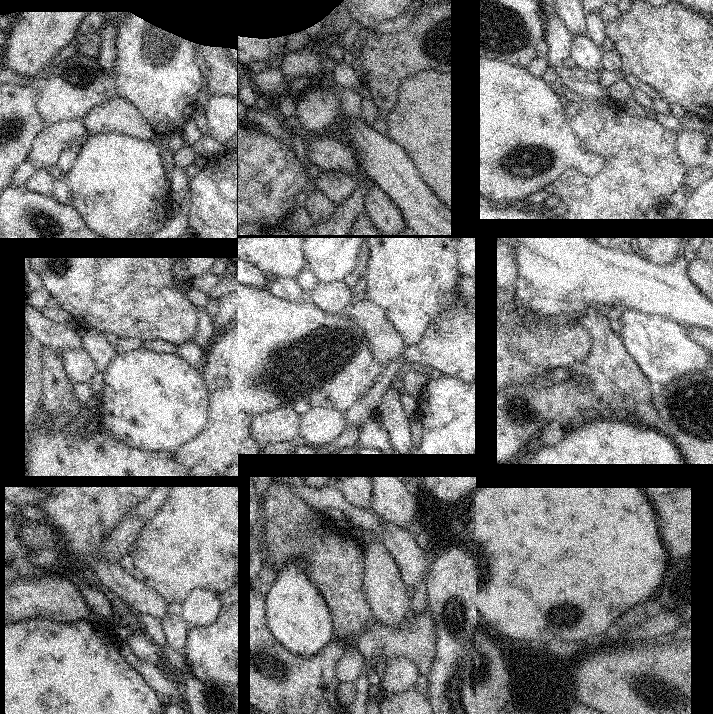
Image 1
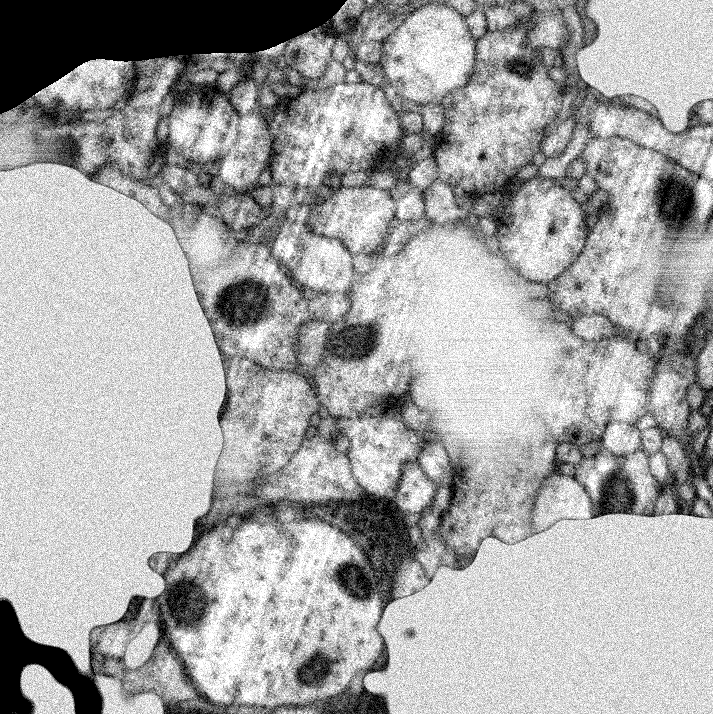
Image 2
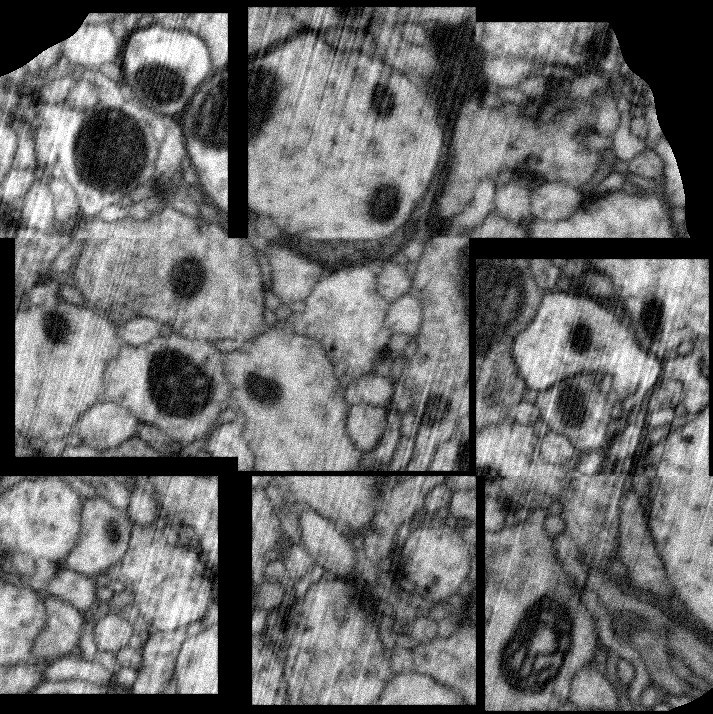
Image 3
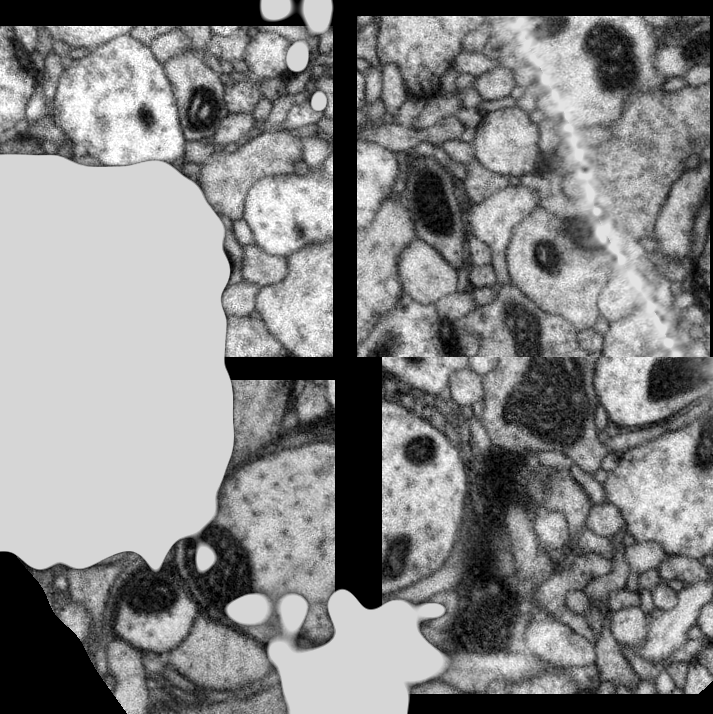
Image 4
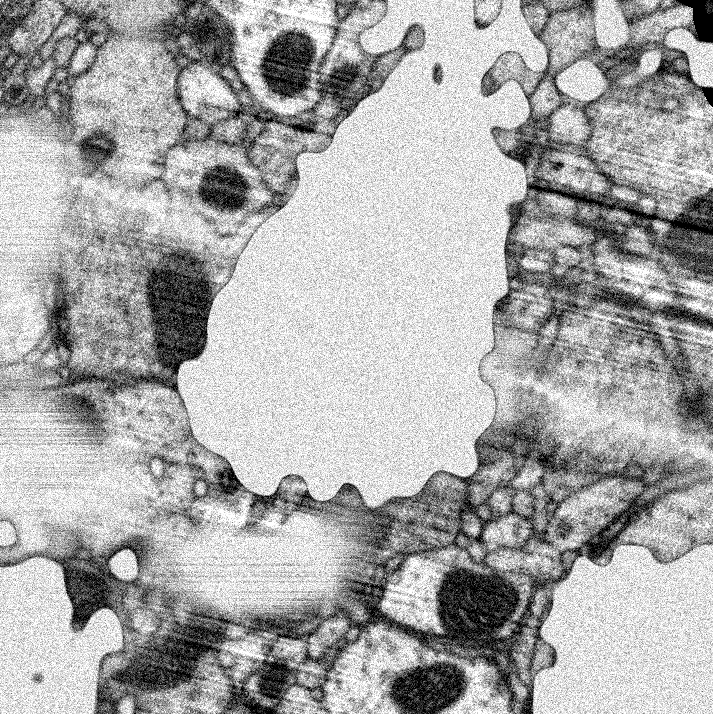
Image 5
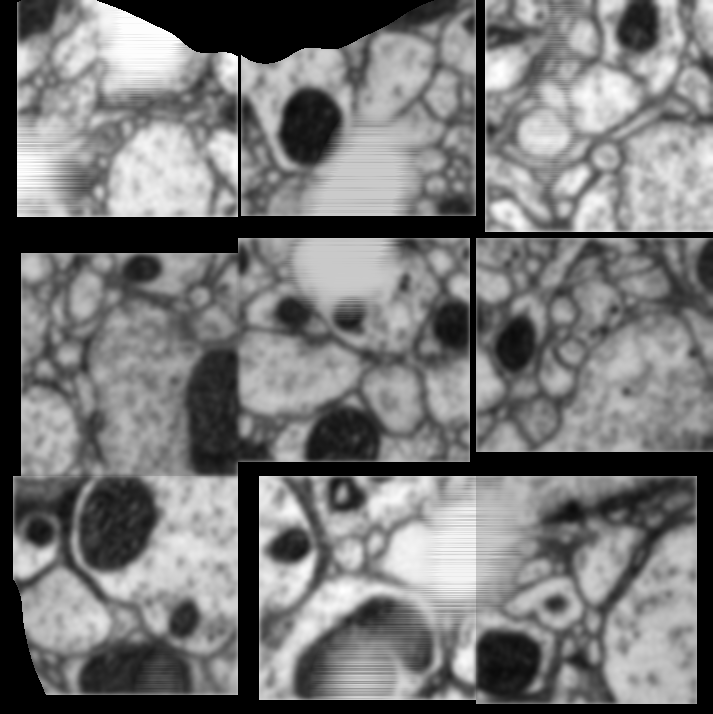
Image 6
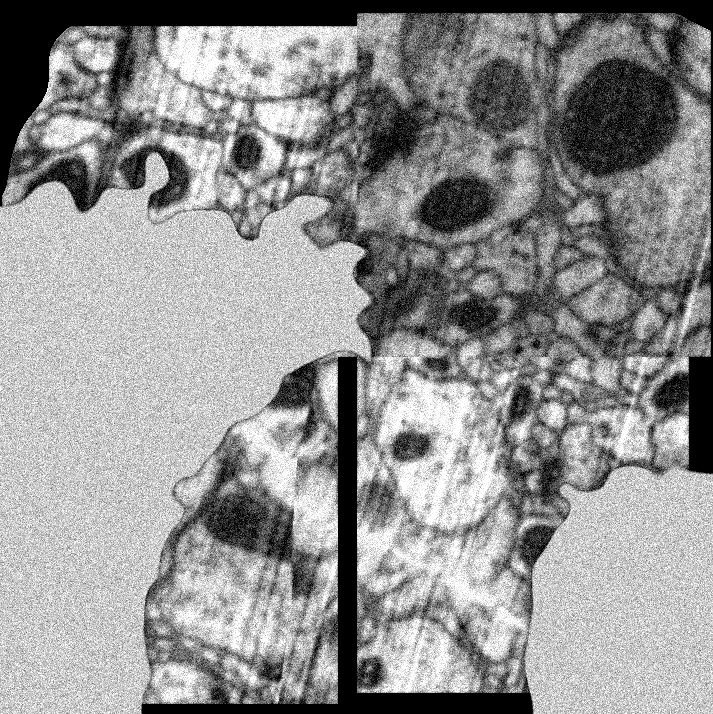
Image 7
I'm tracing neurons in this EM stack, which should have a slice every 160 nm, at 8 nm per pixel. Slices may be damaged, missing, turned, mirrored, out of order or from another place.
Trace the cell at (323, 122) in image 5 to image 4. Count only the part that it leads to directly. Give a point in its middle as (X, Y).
(226, 179)

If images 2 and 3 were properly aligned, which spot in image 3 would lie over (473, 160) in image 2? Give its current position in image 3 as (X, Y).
(334, 615)

